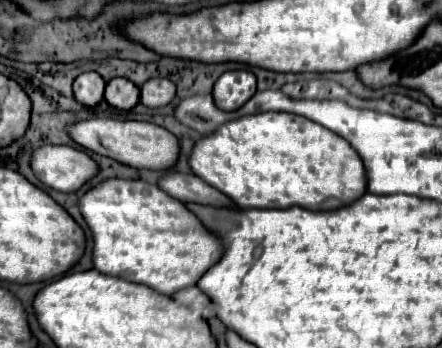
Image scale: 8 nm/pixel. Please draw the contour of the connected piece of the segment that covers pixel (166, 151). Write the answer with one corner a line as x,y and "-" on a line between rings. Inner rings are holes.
92,118
92,120
78,122
74,126
68,126
68,134
80,146
138,170
168,170
178,162
178,156
180,156
180,140
166,128
150,122

